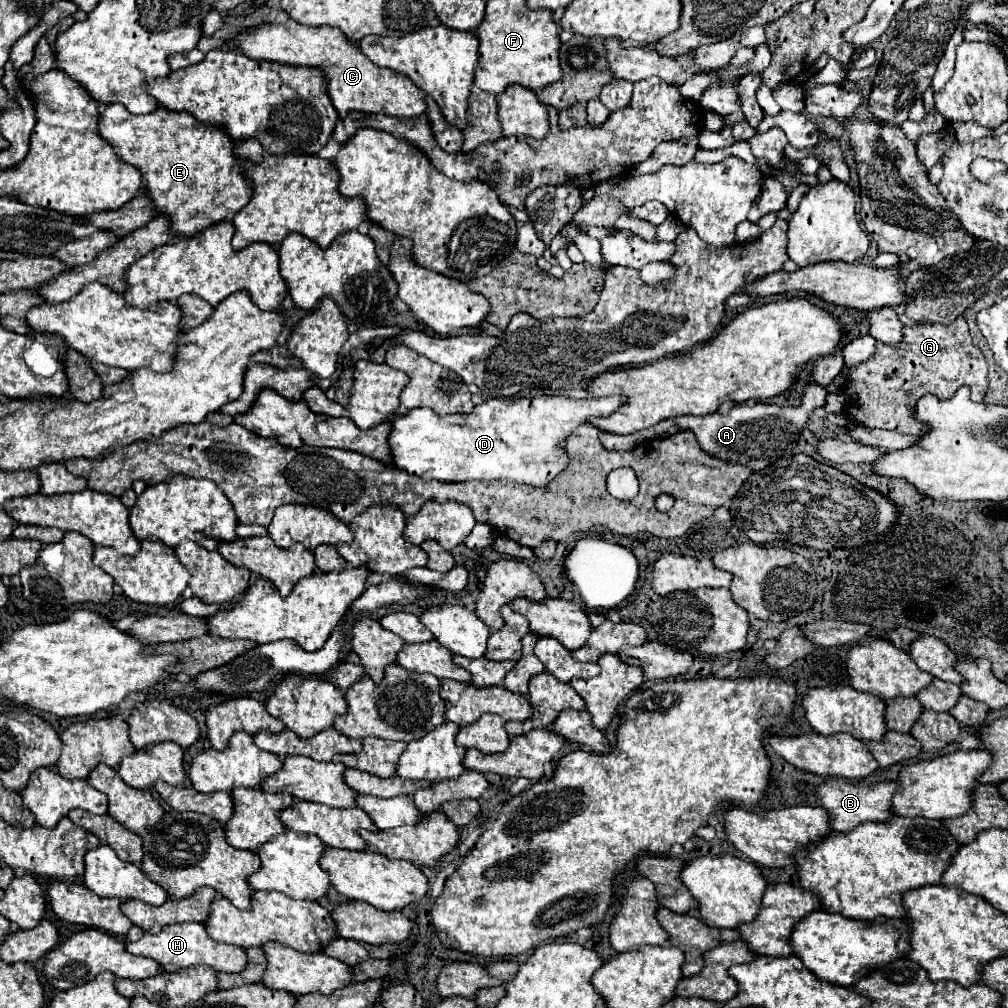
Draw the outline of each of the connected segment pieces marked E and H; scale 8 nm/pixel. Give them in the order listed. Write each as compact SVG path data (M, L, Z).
M112 103L100 109L100 135L116 149L118 157L138 167L146 177L146 191L156 209L172 219L172 231L180 237L190 237L228 217L228 211L240 211L252 197L252 183L246 177L240 159L234 153L232 137L218 125L204 125L186 111L156 109L148 115L134 115L124 105Z
M204 923L166 925L158 935L144 933L144 937L140 941L126 943L126 947L134 955L142 955L142 957L150 957L150 959L158 961L162 965L162 969L166 969L166 971L180 971L180 969L188 969L192 965L210 965L216 971L238 973L240 969L244 969L244 965L248 965L248 957L246 957L244 949L240 949L236 945L224 945L224 943L212 941L212 937L208 937Z

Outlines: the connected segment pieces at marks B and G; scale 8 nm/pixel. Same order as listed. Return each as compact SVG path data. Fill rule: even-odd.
M830 779L822 785L816 787L816 793L820 797L822 807L830 813L830 825L834 831L852 831L858 825L866 821L888 821L892 819L892 797L896 793L896 783L894 781L882 781L876 785L866 785L866 783L852 783L846 779Z
M956 317L950 325L928 323L922 327L906 327L904 341L898 347L876 343L874 357L858 365L848 375L854 403L846 405L846 413L864 427L896 429L900 433L920 435L924 427L916 421L916 401L926 393L938 399L950 399L958 387L972 387L972 401L984 401L988 389L988 363L982 351L972 343L972 335L964 317Z

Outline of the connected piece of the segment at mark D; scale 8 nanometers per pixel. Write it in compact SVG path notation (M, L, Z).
M536 395L536 397L510 397L510 399L486 399L474 407L472 413L452 413L440 417L436 411L422 407L410 409L404 417L392 419L392 433L388 443L392 447L394 465L410 475L422 479L438 479L446 483L462 481L504 481L526 485L548 485L568 467L568 451L562 445L576 427L586 425L590 417L608 417L628 401L624 395L598 397L598 399L570 399L562 395Z

